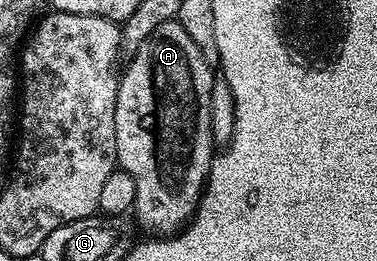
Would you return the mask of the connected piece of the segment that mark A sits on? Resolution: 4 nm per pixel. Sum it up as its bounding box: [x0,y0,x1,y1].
[115,19,217,237]

